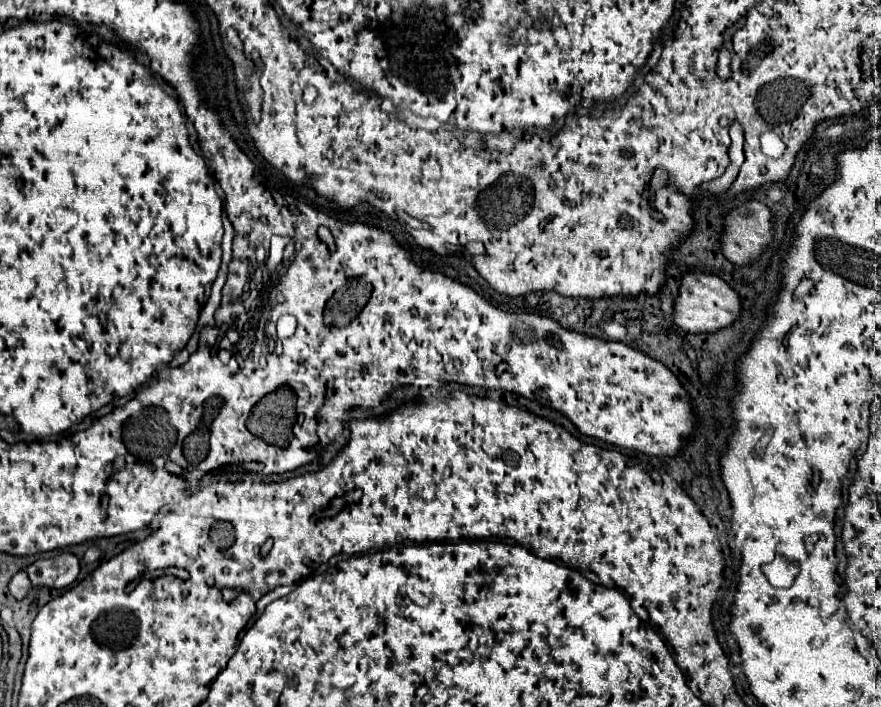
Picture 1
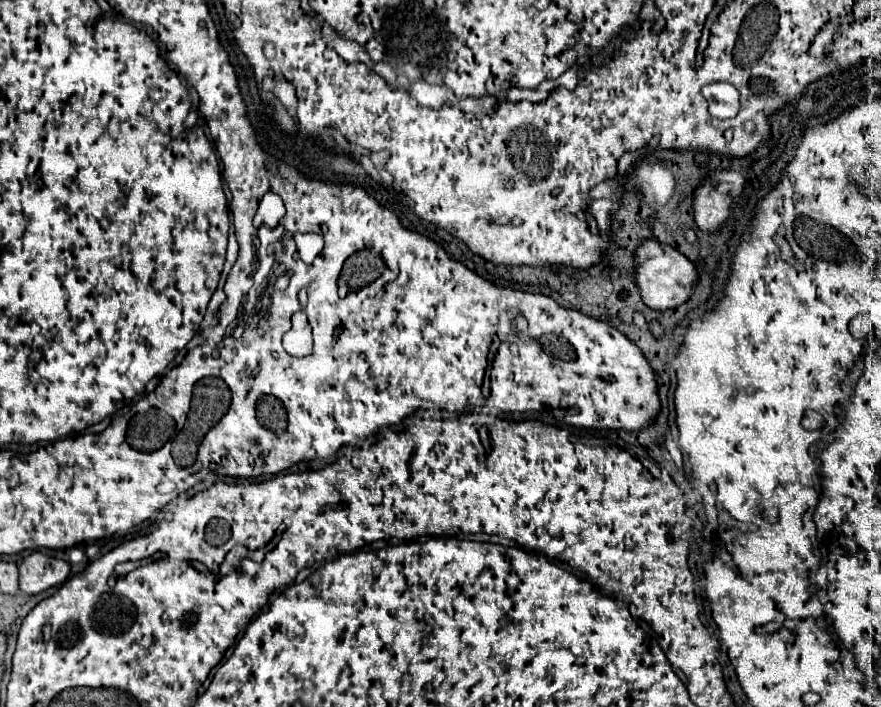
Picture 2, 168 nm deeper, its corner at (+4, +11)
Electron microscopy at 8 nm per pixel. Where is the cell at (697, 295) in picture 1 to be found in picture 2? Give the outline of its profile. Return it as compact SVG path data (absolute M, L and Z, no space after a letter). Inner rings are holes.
M647 238L633 252L633 260L635 260L635 278L633 280L641 292L641 300L649 308L667 310L667 308L675 308L691 298L693 284L697 280L695 266L691 260L687 260L681 252L677 252L669 244L663 244L655 238Z

